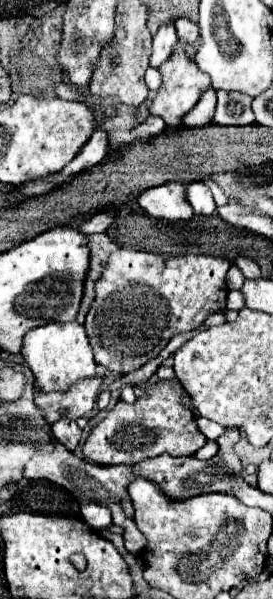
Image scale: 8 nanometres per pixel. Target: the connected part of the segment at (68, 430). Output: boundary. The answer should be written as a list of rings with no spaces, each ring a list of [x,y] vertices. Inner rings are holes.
[[[60,419],[58,423],[54,423],[52,433],[68,451],[74,451],[80,443],[80,437],[82,437],[82,429],[72,419]]]

